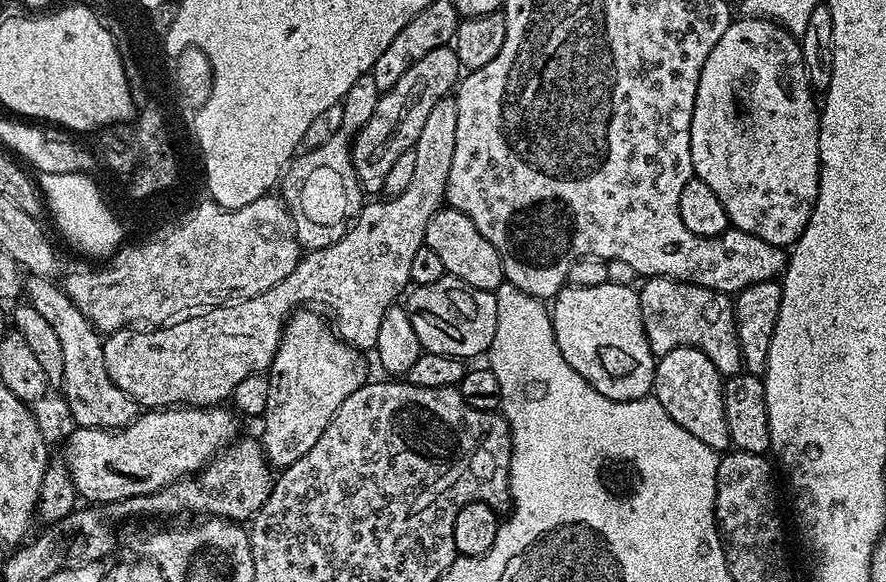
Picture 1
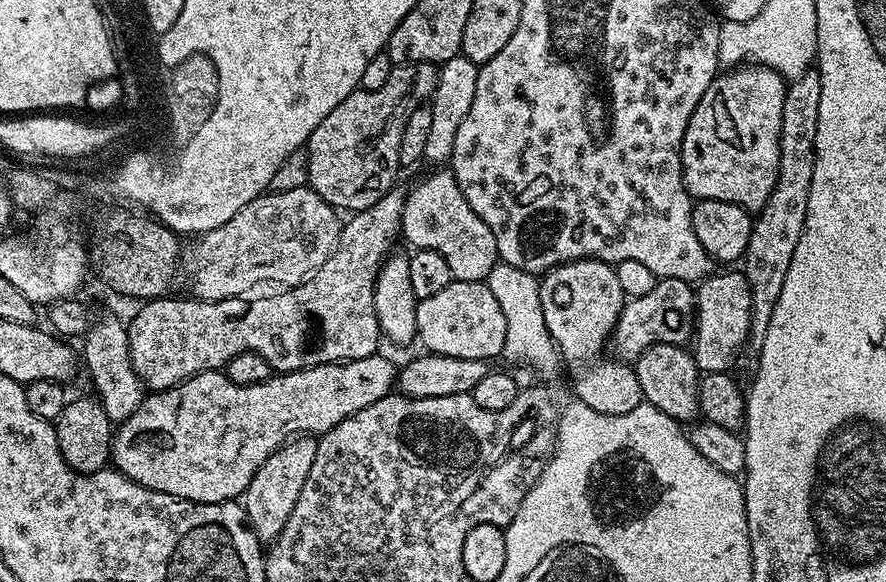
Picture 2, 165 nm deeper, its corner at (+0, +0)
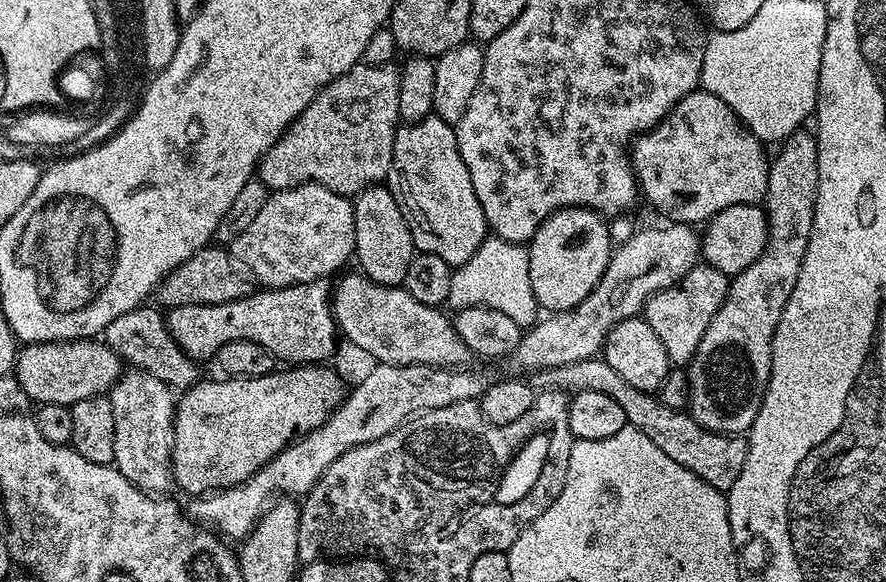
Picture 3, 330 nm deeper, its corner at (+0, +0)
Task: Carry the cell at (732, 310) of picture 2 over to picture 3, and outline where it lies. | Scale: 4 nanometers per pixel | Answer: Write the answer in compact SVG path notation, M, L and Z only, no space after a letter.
M700 262L675 286L654 294L644 303L642 319L654 329L654 334L658 334L673 365L687 366L691 362L698 342L702 342L702 334L706 334L706 326L714 322L714 314L718 314L726 298L729 283L729 277L724 276L722 270L714 270L714 266Z

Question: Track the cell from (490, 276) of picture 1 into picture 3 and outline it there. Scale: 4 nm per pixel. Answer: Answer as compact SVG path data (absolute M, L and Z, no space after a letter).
M433 114L417 124L397 127L386 187L397 200L409 224L416 252L438 254L442 262L459 266L470 262L478 246L482 246L482 242L489 239L490 229L486 222L486 214L482 214L482 202L478 202L478 194L474 194L474 182L470 182L470 170L466 170L466 162L462 162L456 129L453 125L447 124L442 117Z

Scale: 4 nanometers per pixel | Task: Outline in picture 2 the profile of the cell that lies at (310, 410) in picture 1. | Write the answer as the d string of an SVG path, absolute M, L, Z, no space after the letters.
M290 438L262 466L258 466L258 474L250 478L250 486L244 491L242 503L244 514L248 517L248 526L261 542L276 540L280 531L288 524L298 508L298 494L302 494L302 486L306 486L306 478L310 474L310 466L314 466L316 440L312 438Z

